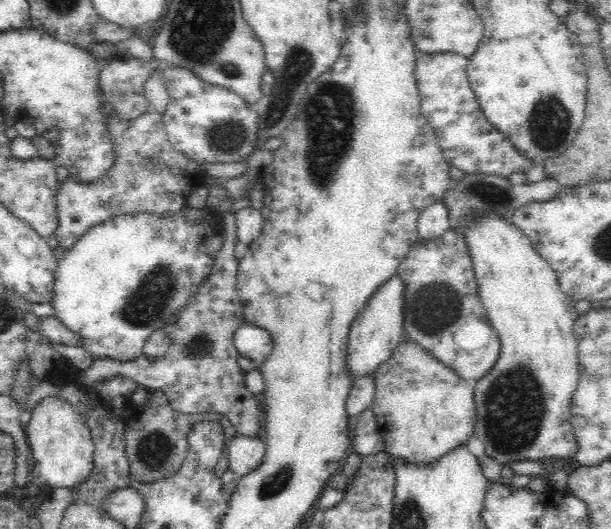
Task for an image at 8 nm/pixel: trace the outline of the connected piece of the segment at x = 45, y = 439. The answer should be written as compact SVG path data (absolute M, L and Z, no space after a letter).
M47 396L29 412L26 437L34 458L32 482L49 488L69 488L84 483L94 467L94 444L83 417L59 396Z

